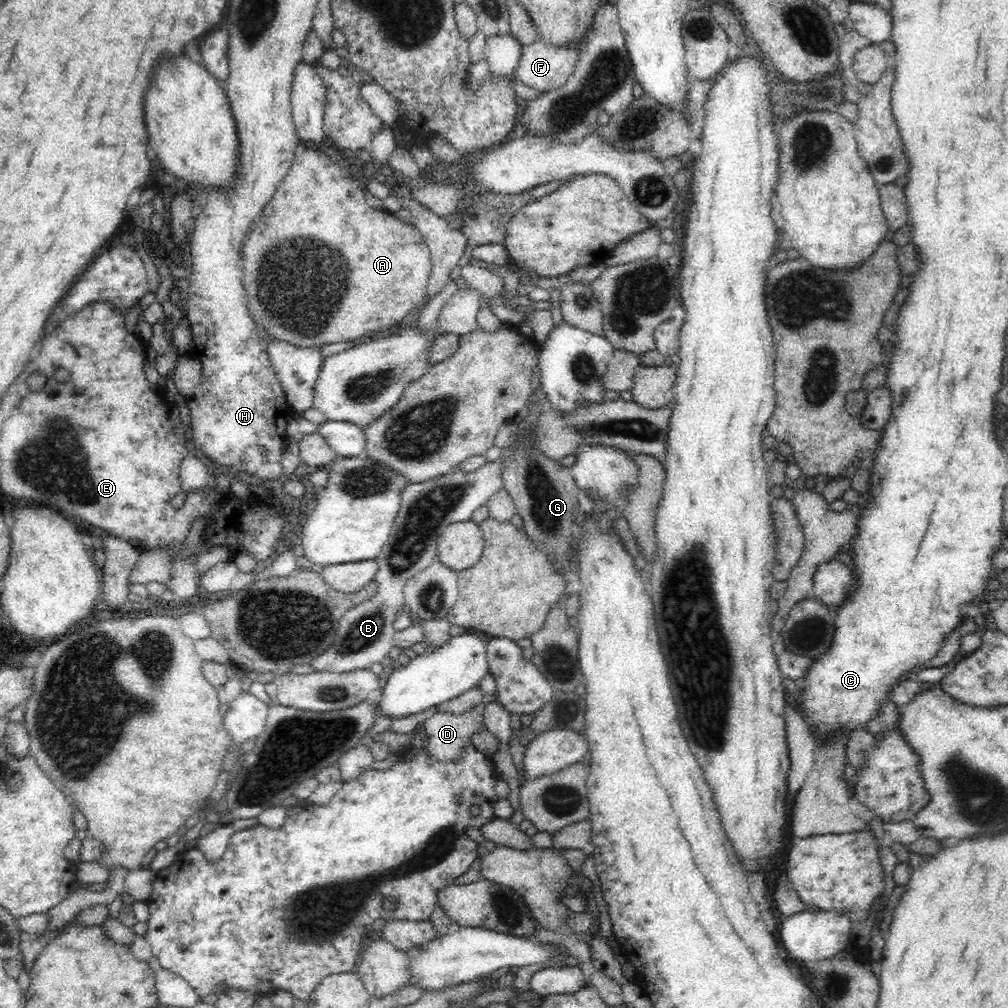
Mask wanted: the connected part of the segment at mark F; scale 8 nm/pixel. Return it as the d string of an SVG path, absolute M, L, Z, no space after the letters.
M536 40L532 44L521 45L520 60L516 64L513 75L526 86L534 88L541 94L564 86L567 78L573 74L578 62L579 49L566 45L556 48L552 45L544 45L544 41Z

